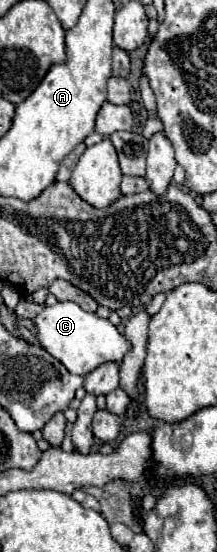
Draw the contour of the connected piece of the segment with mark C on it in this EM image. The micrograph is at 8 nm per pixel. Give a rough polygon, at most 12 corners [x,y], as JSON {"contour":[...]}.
{"contour":[[71,301],[45,305],[37,341],[69,373],[121,361],[109,319]]}

